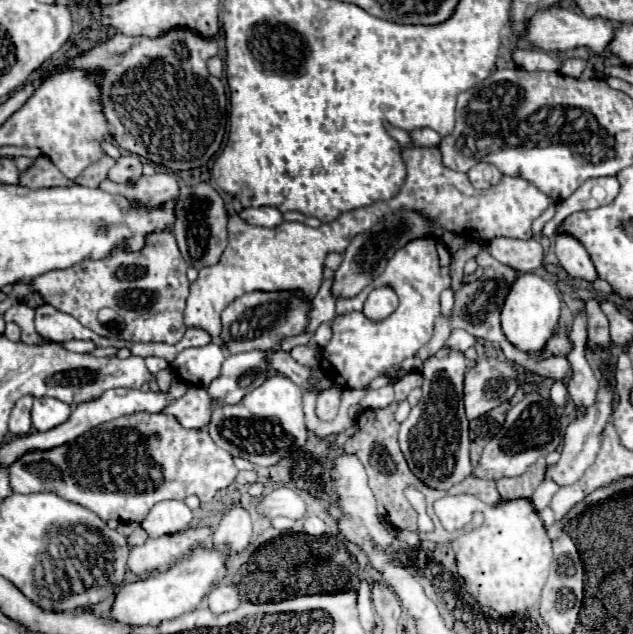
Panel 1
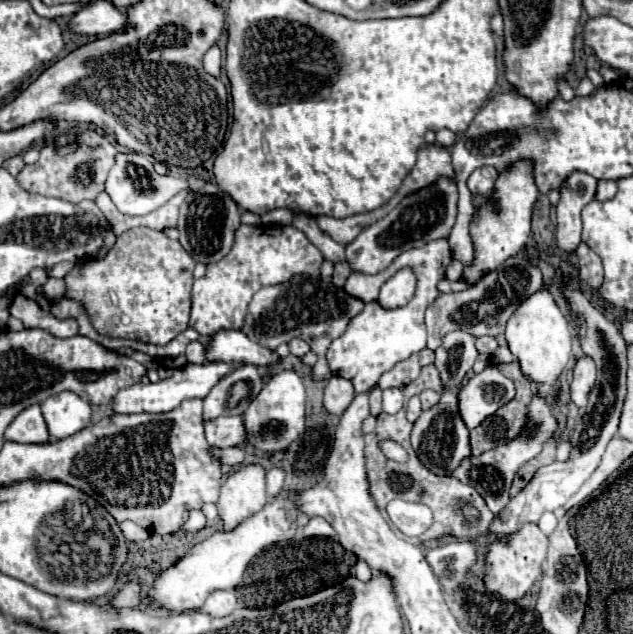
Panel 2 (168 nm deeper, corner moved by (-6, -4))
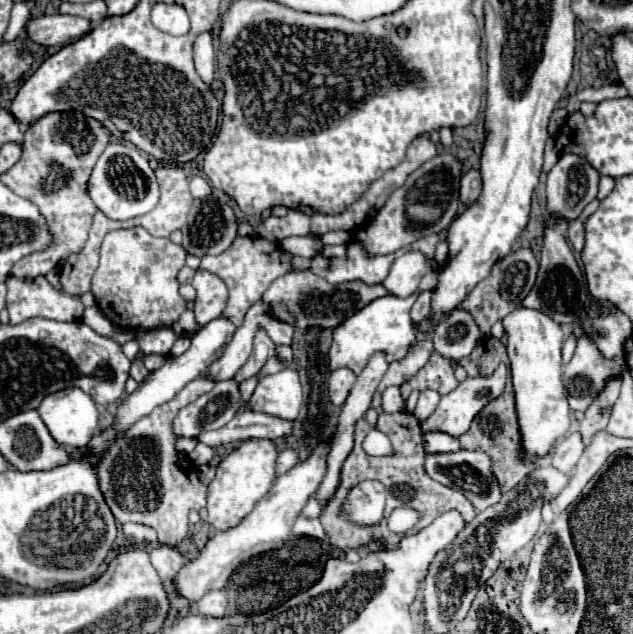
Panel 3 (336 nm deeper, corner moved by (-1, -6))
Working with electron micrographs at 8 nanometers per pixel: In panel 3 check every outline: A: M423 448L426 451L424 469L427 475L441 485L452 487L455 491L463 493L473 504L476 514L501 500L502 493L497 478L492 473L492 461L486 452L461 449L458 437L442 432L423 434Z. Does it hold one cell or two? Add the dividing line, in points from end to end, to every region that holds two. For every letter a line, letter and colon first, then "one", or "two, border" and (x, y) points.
A: two, border (460, 449), (451, 452), (426, 453)

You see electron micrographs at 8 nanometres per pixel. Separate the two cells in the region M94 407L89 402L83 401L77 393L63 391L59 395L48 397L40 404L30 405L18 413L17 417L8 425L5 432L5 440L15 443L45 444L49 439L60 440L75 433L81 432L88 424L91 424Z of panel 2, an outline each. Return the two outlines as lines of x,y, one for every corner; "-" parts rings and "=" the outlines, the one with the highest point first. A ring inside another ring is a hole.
63,391
59,395
48,397
39,407
53,440
65,439
81,432
94,419
90,419
92,411
95,411
94,407
72,391
=
39,404
30,405
18,413
6,428
4,437
7,441
26,444
45,444
51,439

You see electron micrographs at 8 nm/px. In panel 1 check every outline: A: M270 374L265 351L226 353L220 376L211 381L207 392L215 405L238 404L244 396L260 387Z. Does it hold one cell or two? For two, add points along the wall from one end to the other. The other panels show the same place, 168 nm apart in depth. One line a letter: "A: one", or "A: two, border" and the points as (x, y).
A: one

